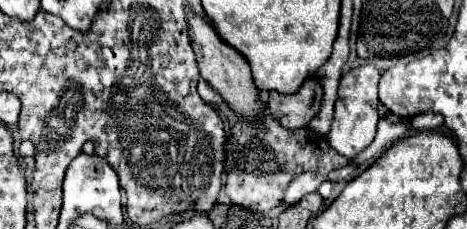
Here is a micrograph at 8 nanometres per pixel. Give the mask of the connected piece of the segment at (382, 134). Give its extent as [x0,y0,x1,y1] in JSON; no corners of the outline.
[355,118,407,164]

